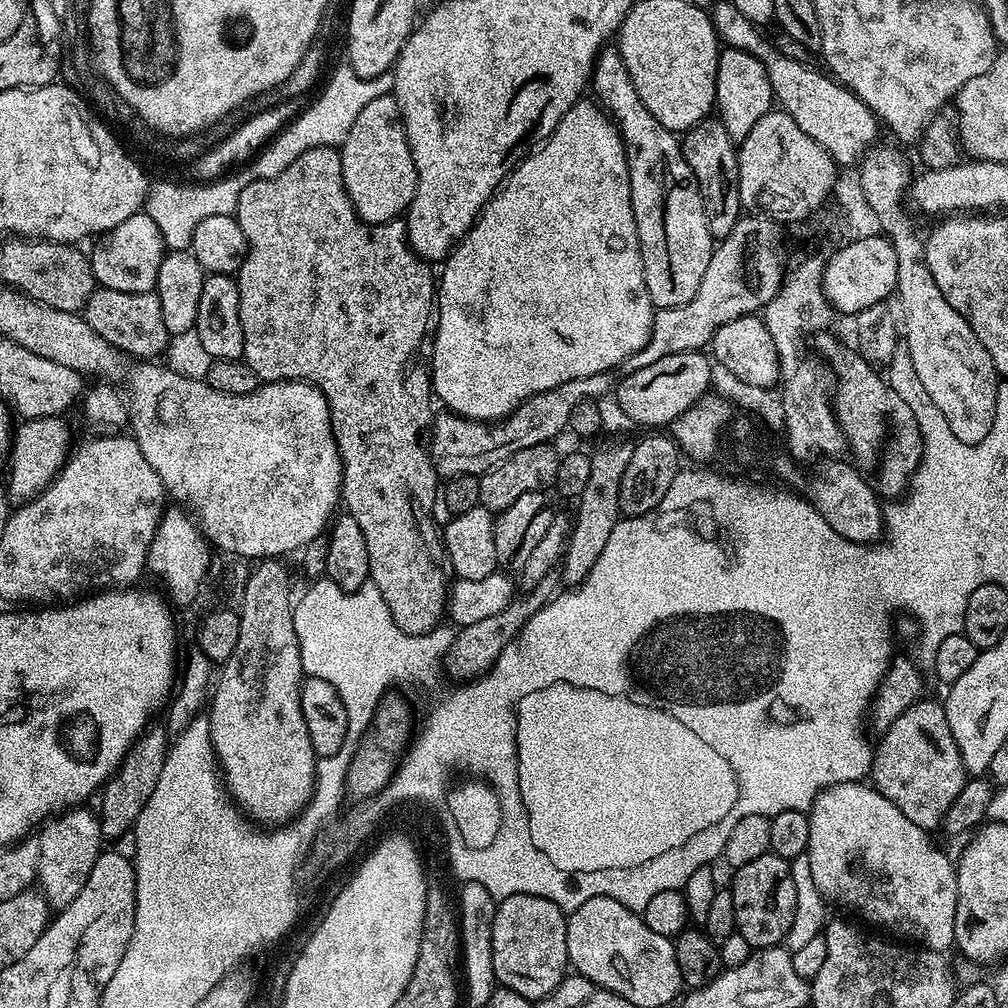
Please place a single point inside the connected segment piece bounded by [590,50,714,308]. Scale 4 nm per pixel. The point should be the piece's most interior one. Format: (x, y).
(676, 245)

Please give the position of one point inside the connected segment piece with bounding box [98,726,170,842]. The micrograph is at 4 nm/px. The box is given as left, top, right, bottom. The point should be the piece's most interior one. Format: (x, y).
(123, 795)

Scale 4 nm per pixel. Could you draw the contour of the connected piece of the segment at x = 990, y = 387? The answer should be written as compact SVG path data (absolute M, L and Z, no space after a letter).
M888 208L888 212L882 212L876 218L879 231L888 237L898 256L895 293L900 304L898 312L908 356L927 397L947 422L948 432L964 445L980 444L995 420L1000 375L990 354L970 329L968 320L942 297L926 265L924 240L918 236L909 217L911 215L902 208Z

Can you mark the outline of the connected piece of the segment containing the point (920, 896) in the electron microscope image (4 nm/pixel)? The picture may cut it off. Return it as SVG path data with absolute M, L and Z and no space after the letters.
M864 782L824 788L815 796L807 813L810 822L807 854L814 885L825 901L833 900L857 912L861 921L869 920L885 928L880 929L885 933L895 934L908 942L919 942L935 952L945 953L955 945L954 910L958 906L956 865L948 857L947 851L928 837L931 835L925 829L914 826L914 822L910 822L910 818L906 818L906 814L902 814L894 802Z

